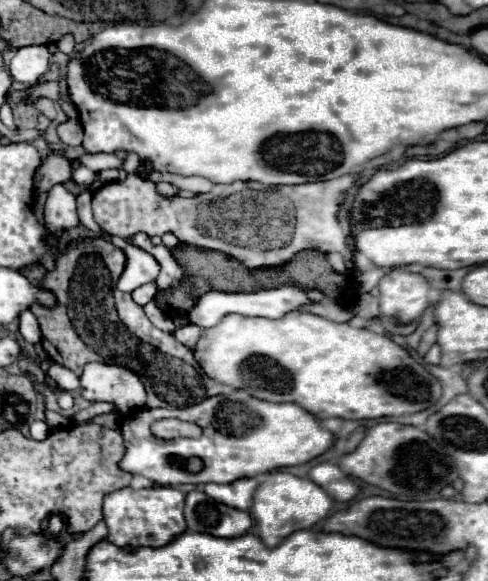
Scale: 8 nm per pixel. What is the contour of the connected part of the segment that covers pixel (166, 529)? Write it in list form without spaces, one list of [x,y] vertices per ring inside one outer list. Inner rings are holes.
[[[156,486],[156,488],[122,488],[104,498],[104,522],[108,526],[106,542],[112,542],[120,548],[138,550],[140,546],[160,548],[168,546],[176,534],[184,534],[186,520],[184,520],[184,494],[170,486]]]

